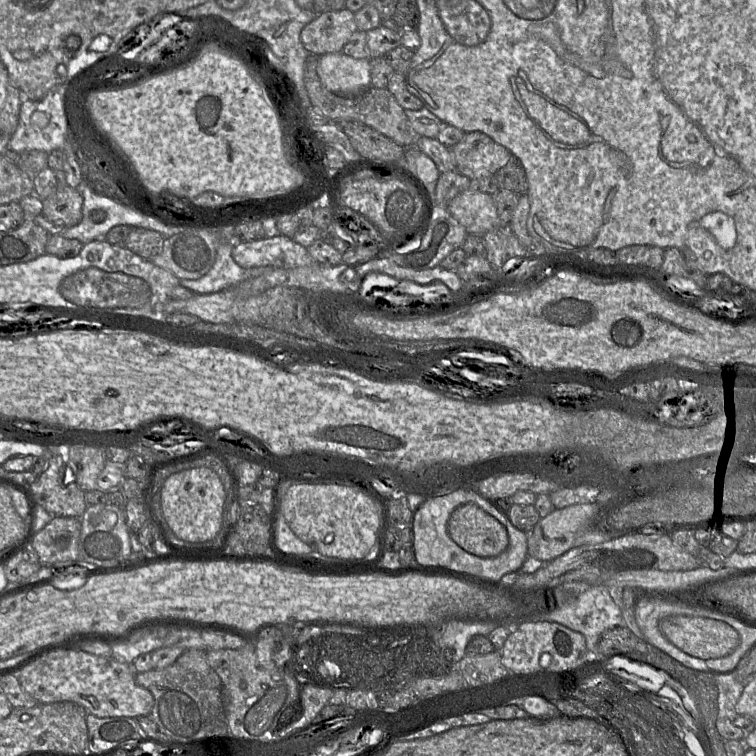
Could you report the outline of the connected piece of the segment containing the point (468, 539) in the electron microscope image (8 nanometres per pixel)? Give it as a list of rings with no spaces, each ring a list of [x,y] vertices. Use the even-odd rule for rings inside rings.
[[[474,503],[462,504],[451,513],[447,532],[459,547],[481,558],[498,556],[509,544],[505,526]]]

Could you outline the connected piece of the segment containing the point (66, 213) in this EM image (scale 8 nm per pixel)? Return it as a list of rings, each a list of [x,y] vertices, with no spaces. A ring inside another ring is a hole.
[[[67,185],[42,200],[42,215],[46,218],[66,227],[74,226],[81,221],[83,198],[78,190]]]

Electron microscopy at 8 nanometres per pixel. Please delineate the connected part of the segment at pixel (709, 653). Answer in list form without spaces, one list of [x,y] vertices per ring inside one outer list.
[[[685,615],[668,616],[659,621],[659,630],[680,650],[704,661],[725,657],[733,653],[740,643],[740,635],[732,626],[712,618]]]

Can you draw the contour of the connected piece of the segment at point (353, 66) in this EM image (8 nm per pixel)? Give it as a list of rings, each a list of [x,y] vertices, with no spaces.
[[[340,53],[324,54],[318,58],[317,74],[322,85],[339,96],[356,96],[371,87],[370,60],[355,59]]]

